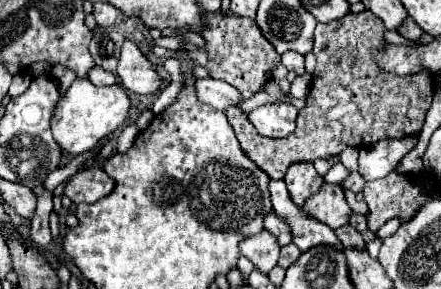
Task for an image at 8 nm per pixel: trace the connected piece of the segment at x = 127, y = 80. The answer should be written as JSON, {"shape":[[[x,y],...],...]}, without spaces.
{"shape":[[[125,41],[121,47],[117,75],[121,87],[137,95],[151,95],[161,87],[161,77],[155,73],[151,61],[131,41]]]}

